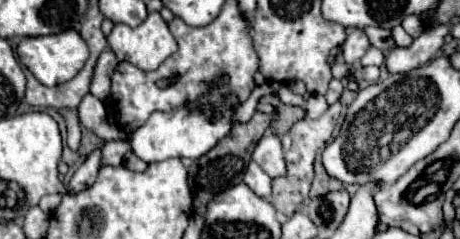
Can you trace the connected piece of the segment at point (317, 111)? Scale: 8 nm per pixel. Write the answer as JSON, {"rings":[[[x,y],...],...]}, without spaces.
{"rings":[[[314,93],[314,95],[308,97],[304,109],[306,109],[306,119],[318,119],[318,117],[328,109],[328,103],[326,103],[324,95]]]}

